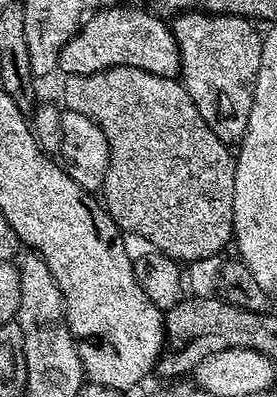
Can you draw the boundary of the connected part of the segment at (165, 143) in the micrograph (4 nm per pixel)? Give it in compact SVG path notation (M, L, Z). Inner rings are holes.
M121 66L120 68L110 68L104 72L97 74L85 74L84 76L69 76L62 81L63 84L63 100L68 109L77 114L85 114L85 118L89 118L93 122L97 122L97 126L101 126L101 130L105 134L105 138L109 142L109 150L111 157L109 158L109 170L105 174L105 182L101 189L101 200L114 220L115 225L124 233L132 232L135 236L140 236L143 240L148 240L150 247L156 252L164 252L169 258L180 262L194 262L196 260L211 260L220 255L226 244L230 245L233 240L233 182L235 181L235 156L232 149L224 144L221 138L217 138L217 134L213 134L213 130L209 130L209 126L205 122L205 118L201 118L201 114L197 110L197 106L193 106L193 98L189 98L186 88L178 79L170 76L158 76L157 74L149 74L140 68L131 68L130 66Z

